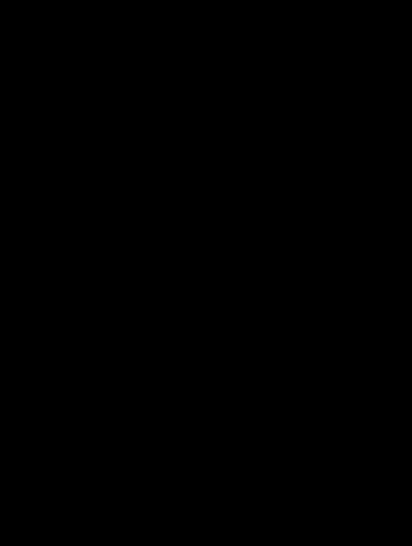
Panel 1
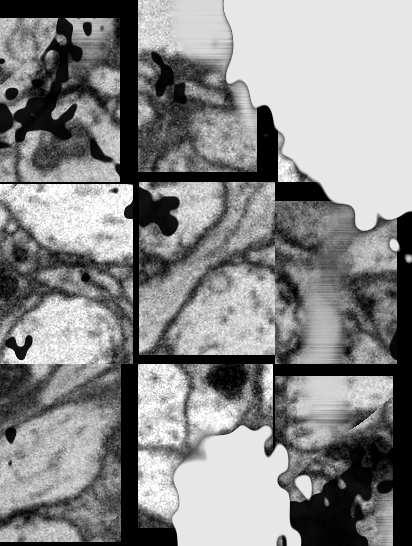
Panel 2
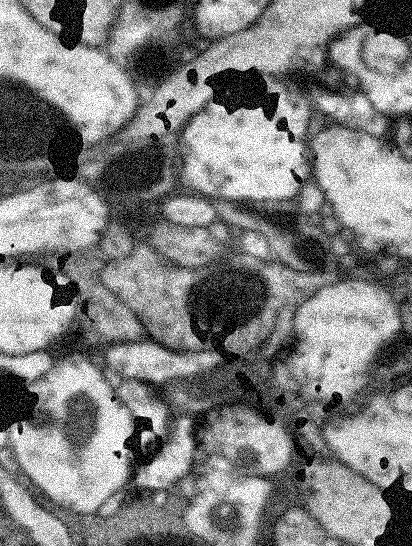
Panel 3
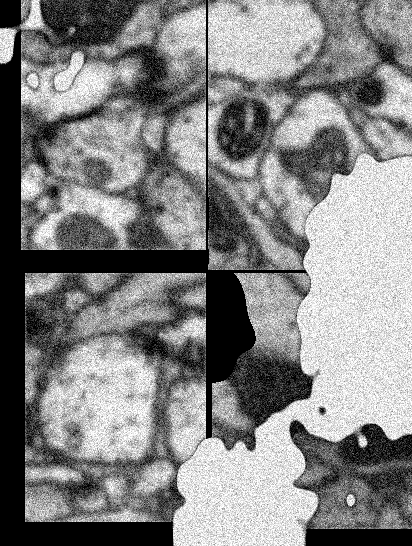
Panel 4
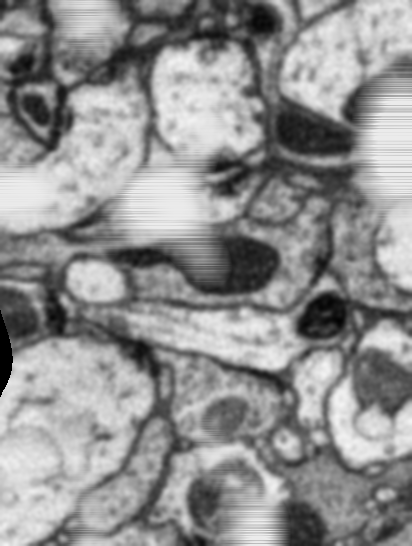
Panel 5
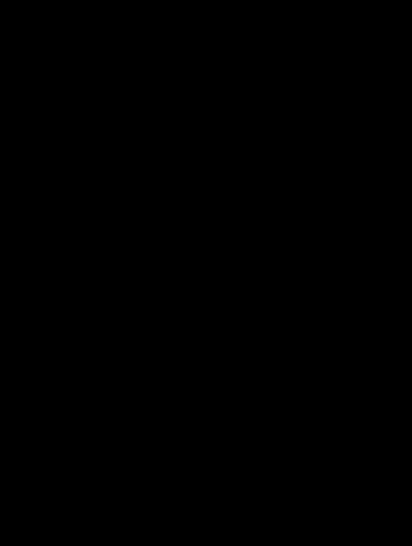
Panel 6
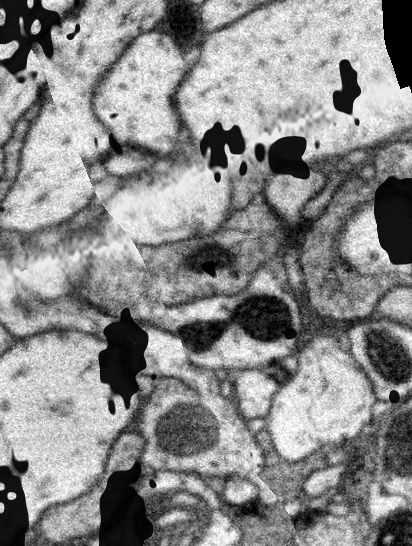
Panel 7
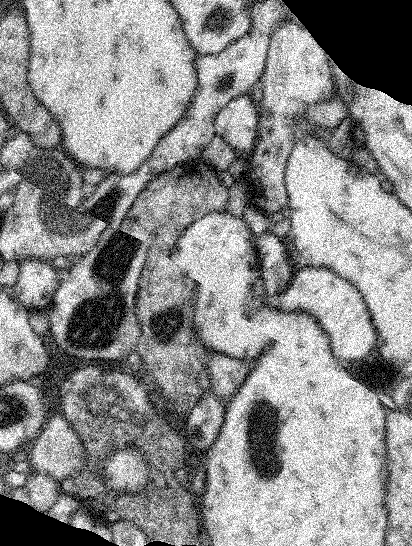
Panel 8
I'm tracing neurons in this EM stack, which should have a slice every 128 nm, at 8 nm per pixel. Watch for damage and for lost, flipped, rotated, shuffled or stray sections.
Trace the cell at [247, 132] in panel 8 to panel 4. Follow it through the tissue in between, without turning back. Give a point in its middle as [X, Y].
[197, 39]

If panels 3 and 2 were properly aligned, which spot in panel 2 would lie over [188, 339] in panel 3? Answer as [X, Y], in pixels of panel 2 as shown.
[308, 230]

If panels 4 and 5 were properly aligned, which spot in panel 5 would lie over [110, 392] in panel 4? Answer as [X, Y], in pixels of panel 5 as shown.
[189, 97]

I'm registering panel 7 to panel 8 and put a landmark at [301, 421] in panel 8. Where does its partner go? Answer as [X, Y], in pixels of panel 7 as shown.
[254, 106]

